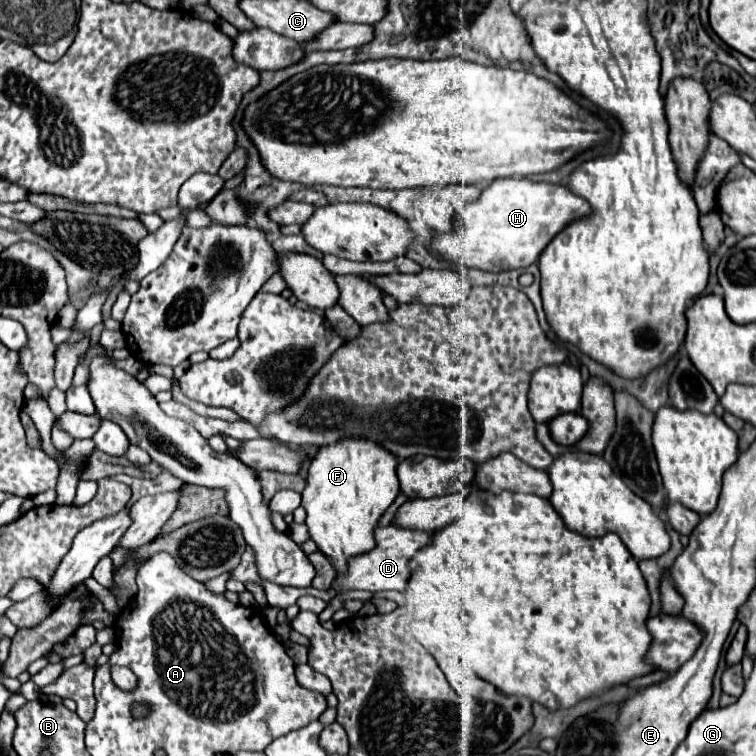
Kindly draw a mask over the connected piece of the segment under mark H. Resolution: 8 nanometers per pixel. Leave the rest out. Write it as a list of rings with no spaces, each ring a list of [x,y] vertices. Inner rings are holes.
[[[497,179],[477,201],[467,203],[459,213],[461,227],[451,233],[435,233],[431,251],[455,267],[475,267],[481,271],[511,271],[529,267],[547,247],[547,243],[571,221],[587,217],[591,205],[565,185],[553,185],[531,179]]]

